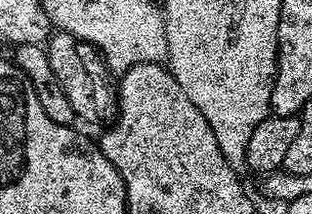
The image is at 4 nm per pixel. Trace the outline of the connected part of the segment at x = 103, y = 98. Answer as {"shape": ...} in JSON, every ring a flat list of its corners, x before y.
{"shape":[[58,30,51,35,48,41,46,57,52,62,52,70,56,74,56,78,61,82,64,94,68,94,68,102,72,102,72,110,75,117,82,119,83,116,86,120,99,120,102,126,109,125,111,122,117,120,118,90,116,80,110,69,106,67,106,61,103,60,102,53,98,49,72,34]]}

